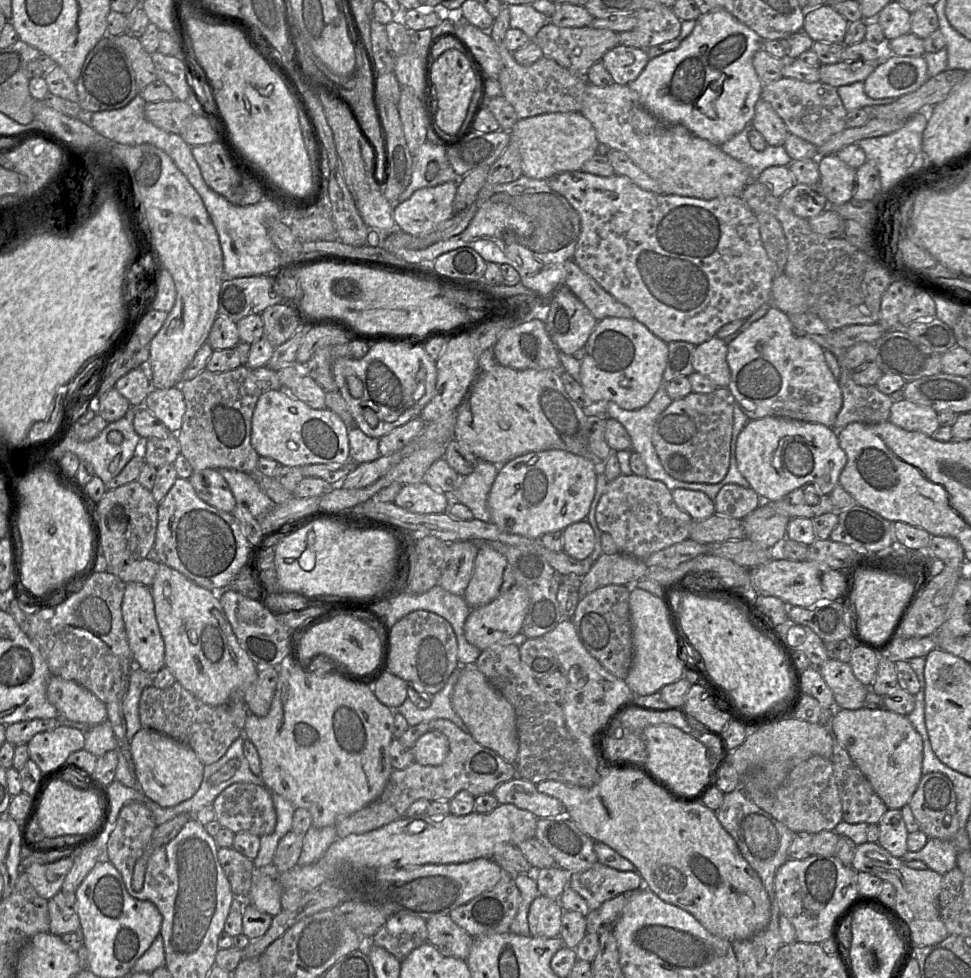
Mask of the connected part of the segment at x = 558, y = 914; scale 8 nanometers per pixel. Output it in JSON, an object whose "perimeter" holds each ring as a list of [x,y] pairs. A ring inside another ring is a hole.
{"perimeter":[[[539,895],[531,904],[528,913],[530,935],[533,937],[560,937],[564,910],[559,900]]]}

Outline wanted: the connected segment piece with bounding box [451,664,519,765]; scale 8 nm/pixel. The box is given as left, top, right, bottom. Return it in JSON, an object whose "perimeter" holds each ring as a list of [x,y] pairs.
{"perimeter":[[[476,664],[462,666],[460,677],[451,696],[451,705],[455,713],[469,728],[471,736],[480,745],[495,751],[508,763],[515,765],[519,751],[515,709],[489,683]]]}

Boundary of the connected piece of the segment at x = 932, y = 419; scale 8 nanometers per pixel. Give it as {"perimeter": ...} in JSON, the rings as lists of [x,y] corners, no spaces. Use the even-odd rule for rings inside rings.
{"perimeter":[[[907,399],[893,402],[888,421],[907,431],[918,431],[927,436],[932,436],[940,427],[938,412]]]}

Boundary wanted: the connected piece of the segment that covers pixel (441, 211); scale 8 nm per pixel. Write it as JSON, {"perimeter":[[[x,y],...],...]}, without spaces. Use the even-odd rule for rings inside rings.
{"perimeter":[[[448,181],[418,189],[407,200],[394,203],[396,228],[413,236],[435,231],[441,223],[455,215],[453,201],[457,188],[457,181]]]}

